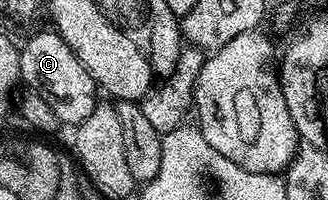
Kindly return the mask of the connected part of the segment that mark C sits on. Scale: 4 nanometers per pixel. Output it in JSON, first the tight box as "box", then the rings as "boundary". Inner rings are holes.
{"box":[20,29,99,129],"boundary":[[[55,29],[41,31],[26,41],[20,48],[21,74],[20,78],[28,90],[39,93],[51,109],[55,109],[58,124],[70,123],[70,128],[76,129],[80,123],[87,121],[91,109],[99,102],[97,82],[87,73],[83,61],[75,57],[71,45],[63,41],[63,37]]]}

